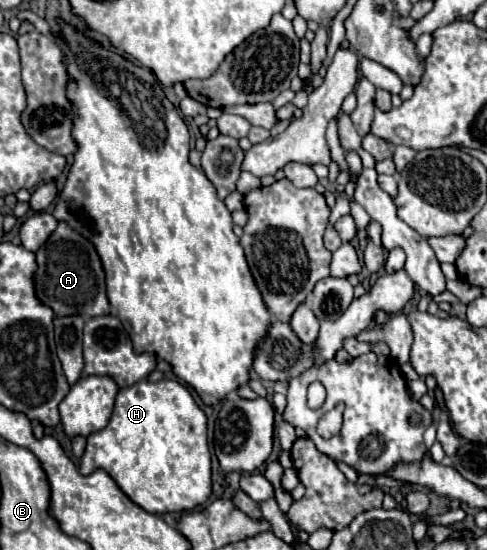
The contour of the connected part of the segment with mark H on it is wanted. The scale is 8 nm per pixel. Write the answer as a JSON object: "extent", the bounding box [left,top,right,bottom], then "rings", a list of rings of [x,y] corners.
{"extent":[79,381,211,515],"rings":[[[139,381],[127,389],[121,389],[117,399],[115,399],[115,411],[111,415],[111,421],[105,429],[101,431],[95,431],[87,437],[87,447],[85,447],[85,453],[81,457],[81,463],[79,463],[79,471],[83,475],[89,475],[97,469],[105,469],[115,481],[117,485],[123,489],[123,493],[133,501],[137,503],[139,507],[143,507],[145,511],[149,513],[157,513],[157,515],[163,515],[163,513],[179,513],[179,511],[189,511],[189,509],[195,509],[197,505],[203,505],[209,495],[211,495],[211,453],[209,453],[209,447],[207,447],[207,417],[205,413],[197,407],[197,403],[193,401],[191,393],[177,381],[157,381],[157,383],[149,383],[149,381]]]}

